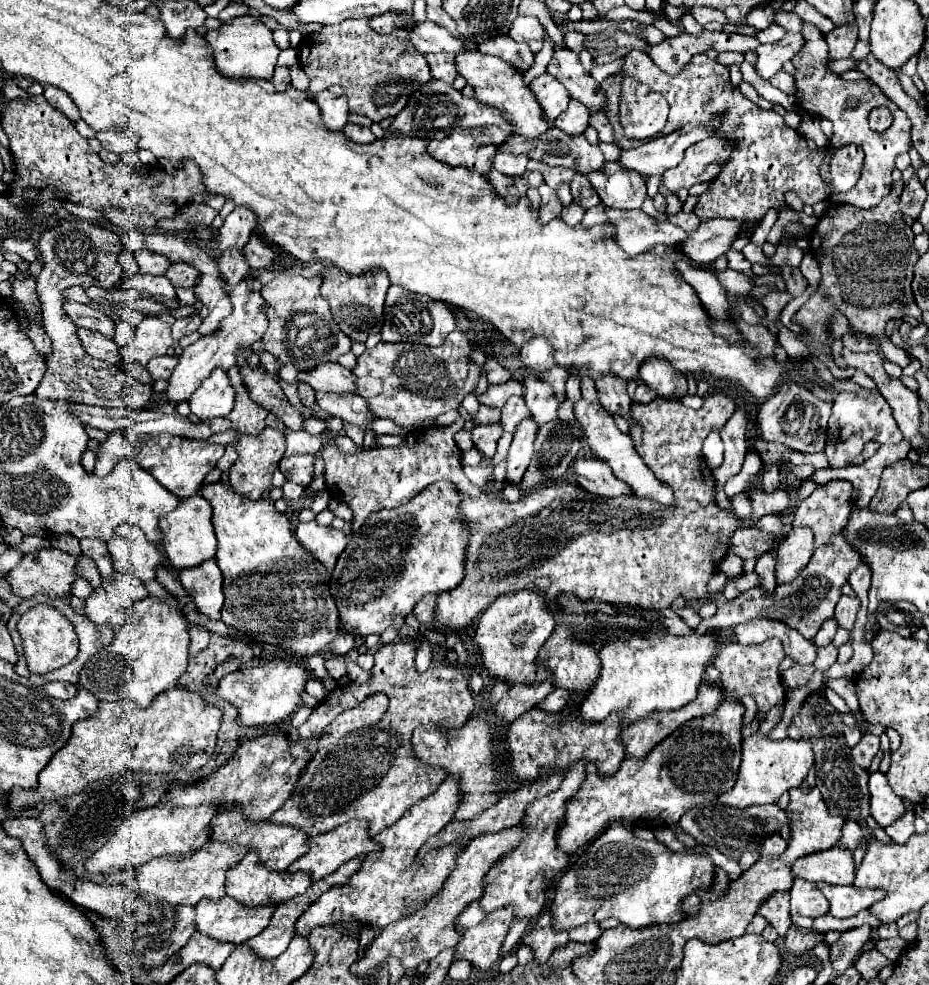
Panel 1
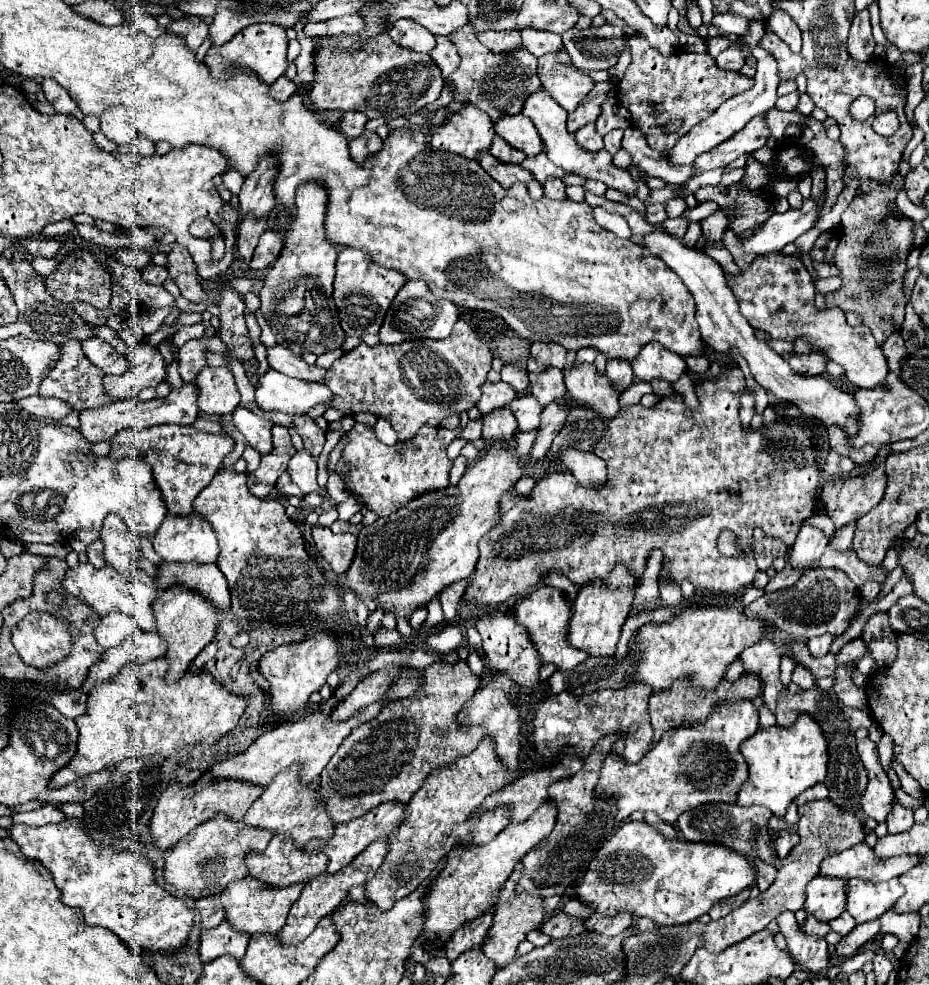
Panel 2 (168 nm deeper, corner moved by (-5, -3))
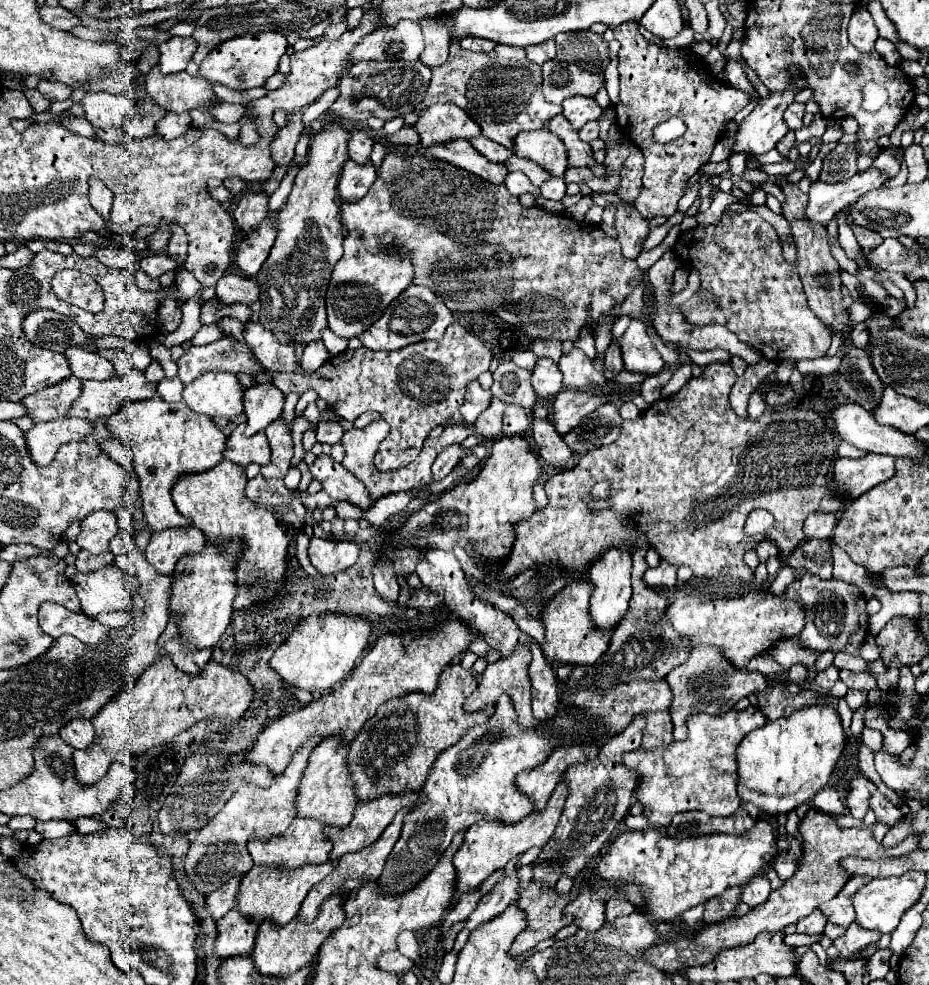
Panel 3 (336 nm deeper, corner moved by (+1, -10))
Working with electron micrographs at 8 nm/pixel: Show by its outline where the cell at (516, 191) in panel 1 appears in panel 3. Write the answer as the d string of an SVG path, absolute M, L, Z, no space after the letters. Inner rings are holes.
M456 139L456 141L428 147L426 153L436 159L448 161L464 171L470 171L482 179L488 179L490 183L504 183L508 175L508 171L504 171L504 165L484 159L466 139Z

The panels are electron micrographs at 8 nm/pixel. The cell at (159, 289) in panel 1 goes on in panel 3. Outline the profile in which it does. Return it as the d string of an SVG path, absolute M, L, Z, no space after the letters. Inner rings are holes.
M150 253L140 261L140 269L148 273L150 277L160 277L166 271L174 271L178 267L176 261L172 261L166 253Z

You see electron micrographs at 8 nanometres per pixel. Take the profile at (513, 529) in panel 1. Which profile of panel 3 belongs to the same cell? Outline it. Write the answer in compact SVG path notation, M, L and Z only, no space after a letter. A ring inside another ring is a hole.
M726 361L726 363L712 363L712 365L706 365L702 375L700 377L692 377L678 393L670 395L670 397L664 397L660 401L656 401L646 413L642 413L638 419L634 421L624 421L622 423L622 435L616 443L610 443L606 447L598 447L594 451L588 451L586 455L580 457L578 465L572 467L572 469L566 469L564 473L558 473L554 475L552 479L546 481L546 493L548 493L548 507L546 509L540 509L536 511L530 519L524 519L524 523L518 523L516 525L516 543L512 545L512 553L508 555L508 559L504 561L504 569L500 571L500 581L508 581L512 579L514 575L518 575L520 571L526 571L528 567L536 567L536 565L546 565L546 563L558 563L560 567L568 569L568 573L576 573L576 571L582 571L586 569L588 565L596 563L596 559L600 559L600 555L616 545L616 543L624 543L624 541L634 541L636 537L636 531L646 531L648 535L648 541L650 541L650 547L656 549L660 553L660 557L664 557L664 561L668 561L670 565L674 567L690 567L694 571L694 575L698 577L708 577L708 579L718 579L718 581L724 581L724 579L744 579L744 581L752 581L752 569L742 561L742 555L748 551L748 549L756 549L756 545L760 543L760 539L768 539L768 541L774 541L778 543L780 547L780 553L782 555L792 555L792 551L806 539L804 537L804 531L802 531L802 525L804 525L804 519L808 517L810 511L830 511L830 513L836 513L842 509L844 505L844 499L838 491L834 491L832 487L832 463L836 459L836 449L838 449L838 443L836 443L836 437L834 437L834 431L828 427L826 419L816 413L814 409L804 409L804 407L784 407L784 409L766 409L762 413L762 417L758 419L750 419L750 417L738 417L732 407L730 407L730 401L728 401L728 395L730 395L730 389L734 385L734 371L732 371L732 365ZM596 481L612 481L612 495L608 497L610 503L614 503L614 509L608 509L608 511L600 511L596 517L590 515L590 507L586 505L586 501L590 501L590 489L596 485ZM754 509L766 509L774 515L774 527L768 529L766 533L762 535L746 535L744 533L744 523L748 519L748 515L754 511ZM624 521L632 521L634 527L626 527Z

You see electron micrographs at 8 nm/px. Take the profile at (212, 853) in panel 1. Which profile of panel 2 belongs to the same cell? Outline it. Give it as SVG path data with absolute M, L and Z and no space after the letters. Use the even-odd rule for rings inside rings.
M216 816L214 820L202 824L202 828L190 832L190 836L186 836L186 840L180 840L174 848L170 848L170 852L166 852L164 882L174 890L182 890L192 900L218 896L218 892L222 892L226 884L248 876L244 864L246 854L262 852L268 846L270 838L270 832L244 826L242 822L230 824L228 820L222 820L222 816Z

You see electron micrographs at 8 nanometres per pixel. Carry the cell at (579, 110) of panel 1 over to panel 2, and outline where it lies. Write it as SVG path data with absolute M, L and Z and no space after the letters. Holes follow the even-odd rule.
M596 82L592 92L586 96L586 100L582 100L582 104L578 104L578 108L568 114L568 130L574 134L578 128L594 122L600 114L600 106L606 100L606 94L610 90L610 82Z

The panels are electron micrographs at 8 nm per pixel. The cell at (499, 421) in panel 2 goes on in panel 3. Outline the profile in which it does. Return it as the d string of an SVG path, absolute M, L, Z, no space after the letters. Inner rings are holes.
M492 397L488 409L480 413L480 419L474 423L474 429L482 437L498 437L502 435L502 413L504 413L506 403Z

